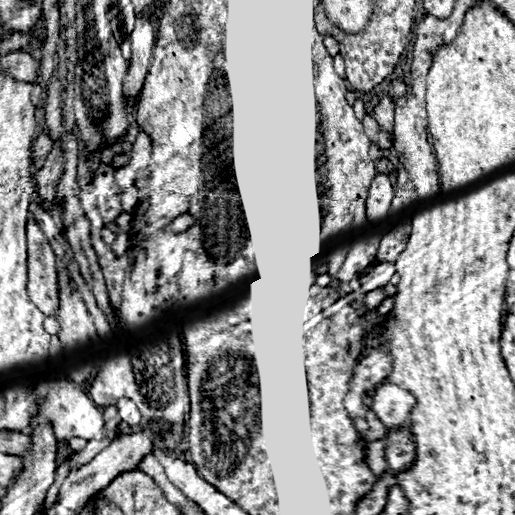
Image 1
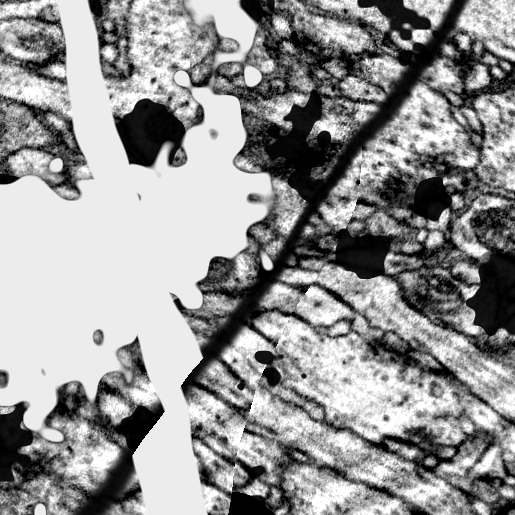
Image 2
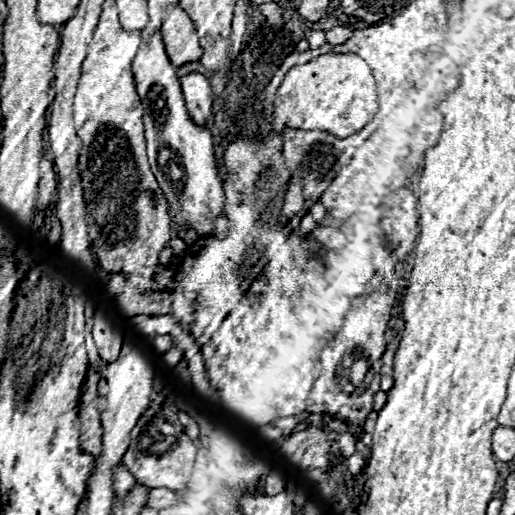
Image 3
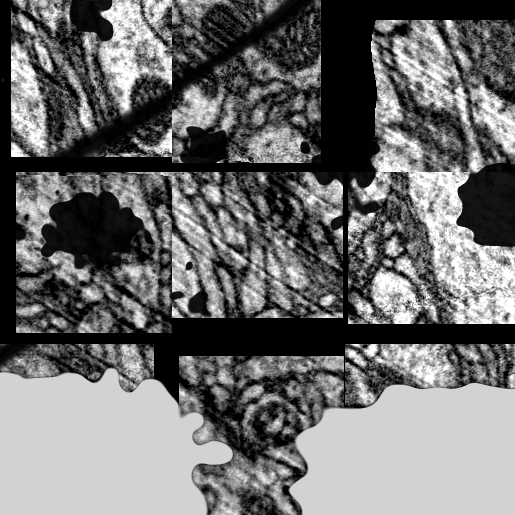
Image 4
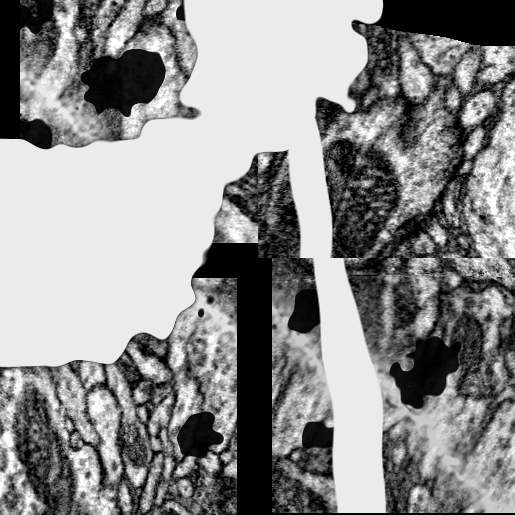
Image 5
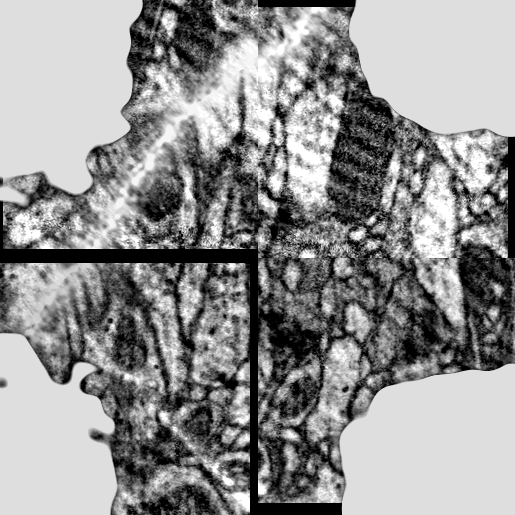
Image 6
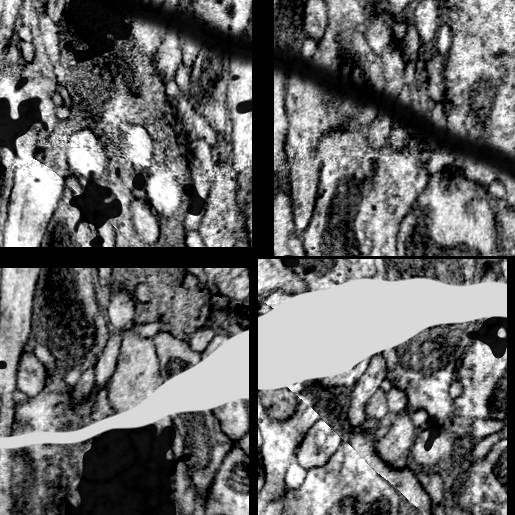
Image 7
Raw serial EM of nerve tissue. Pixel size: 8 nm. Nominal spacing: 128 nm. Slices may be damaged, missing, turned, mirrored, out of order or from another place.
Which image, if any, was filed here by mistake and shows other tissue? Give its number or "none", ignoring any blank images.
none

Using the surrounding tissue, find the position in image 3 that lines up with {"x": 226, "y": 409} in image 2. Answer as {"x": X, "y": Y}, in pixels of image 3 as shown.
{"x": 18, "y": 267}

